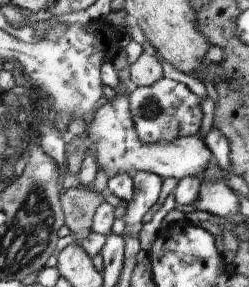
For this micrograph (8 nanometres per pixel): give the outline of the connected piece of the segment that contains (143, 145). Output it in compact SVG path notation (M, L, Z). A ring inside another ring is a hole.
M122 84L115 88L115 97L102 105L91 120L89 136L93 141L93 150L100 170L114 176L132 172L132 170L148 171L164 178L173 176L181 181L185 176L205 174L210 170L213 157L208 146L199 136L178 137L165 143L148 144L138 134L131 111L130 94L122 92Z

